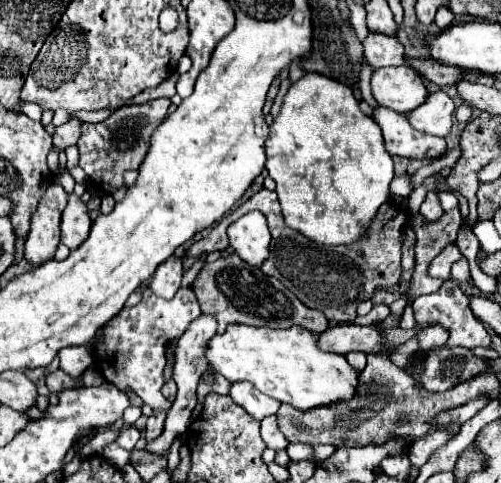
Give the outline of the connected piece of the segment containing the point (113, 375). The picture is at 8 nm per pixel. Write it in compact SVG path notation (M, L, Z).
M182 287L174 299L150 295L146 301L122 309L120 315L104 327L104 343L96 353L100 357L98 367L102 369L104 377L116 387L122 387L122 391L132 389L152 409L170 411L170 399L160 393L160 387L164 385L162 369L166 365L164 347L168 345L168 341L180 337L200 313L202 311L198 307L196 295L190 287Z

